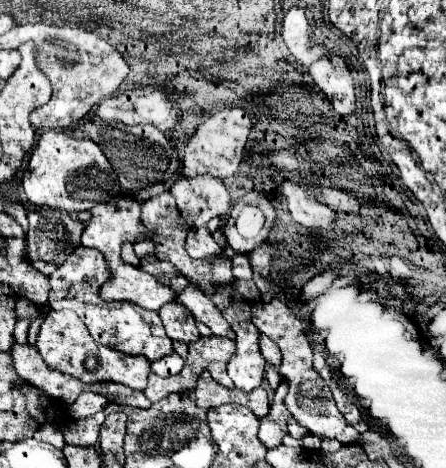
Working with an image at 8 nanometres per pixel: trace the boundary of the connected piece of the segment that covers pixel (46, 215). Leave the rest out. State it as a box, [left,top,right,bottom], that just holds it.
[27,208,86,275]

